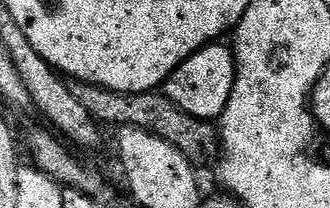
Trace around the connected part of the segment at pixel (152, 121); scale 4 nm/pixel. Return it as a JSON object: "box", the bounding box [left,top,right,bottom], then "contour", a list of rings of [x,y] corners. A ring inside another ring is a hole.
{"box":[71,84,218,162],"contour":[[[82,84],[71,85],[74,98],[86,106],[87,112],[101,125],[116,124],[125,128],[141,128],[158,134],[170,146],[174,146],[187,160],[199,162],[208,155],[215,153],[218,148],[218,128],[215,123],[199,120],[181,110],[163,91],[154,92],[115,92],[102,86]]]}

